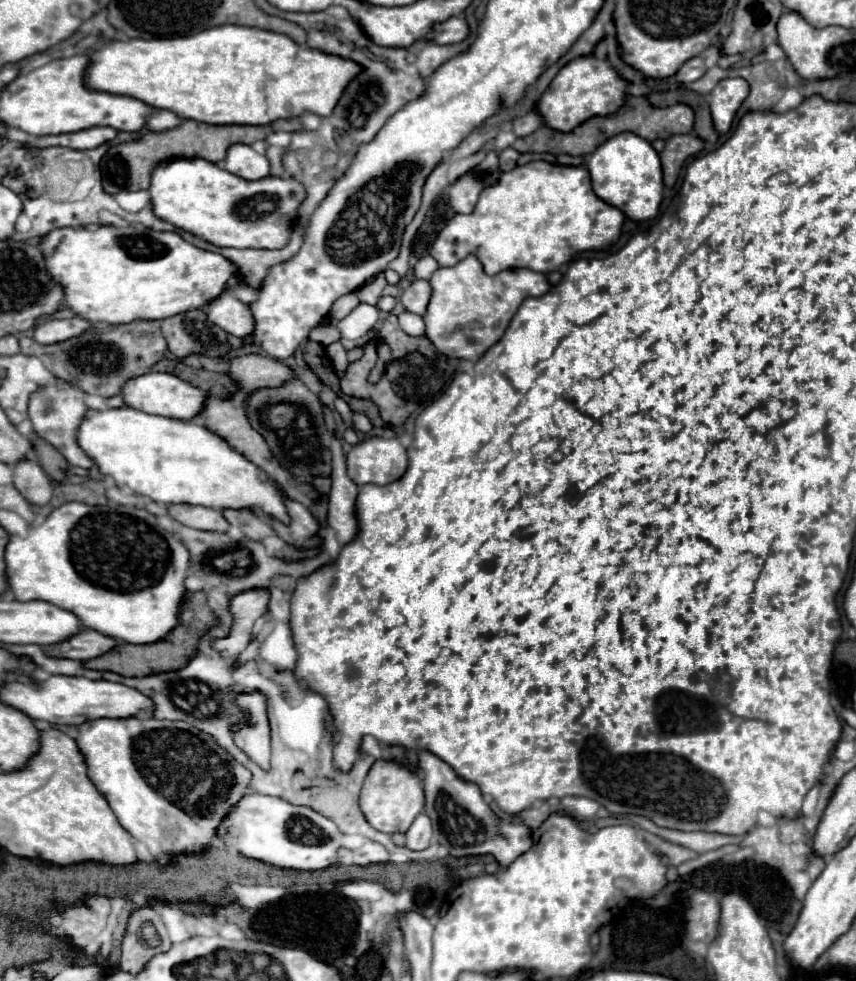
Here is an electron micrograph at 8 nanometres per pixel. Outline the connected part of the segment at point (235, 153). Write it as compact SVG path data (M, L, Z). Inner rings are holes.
M233 144L227 152L223 168L245 180L261 180L269 176L269 160L247 144Z

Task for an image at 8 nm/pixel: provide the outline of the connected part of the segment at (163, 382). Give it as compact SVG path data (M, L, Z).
M149 372L145 376L137 376L133 380L129 380L129 384L125 384L125 402L131 408L143 410L147 414L157 414L157 416L167 416L167 418L175 418L175 420L183 420L183 422L191 422L195 418L201 416L201 408L205 406L205 400L209 398L209 394L173 374L161 374L161 372Z

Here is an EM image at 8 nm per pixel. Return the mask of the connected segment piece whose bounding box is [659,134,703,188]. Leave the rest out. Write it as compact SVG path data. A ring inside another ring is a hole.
M691 134L671 136L665 142L663 152L659 154L661 156L661 166L663 166L663 182L665 182L665 186L673 188L685 160L695 156L701 150L703 150L703 140L697 138L697 136L691 136Z

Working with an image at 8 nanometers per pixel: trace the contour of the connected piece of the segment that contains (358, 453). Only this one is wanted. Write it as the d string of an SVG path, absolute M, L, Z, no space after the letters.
M367 438L347 454L349 478L359 486L391 484L407 472L407 464L407 450L397 438Z

